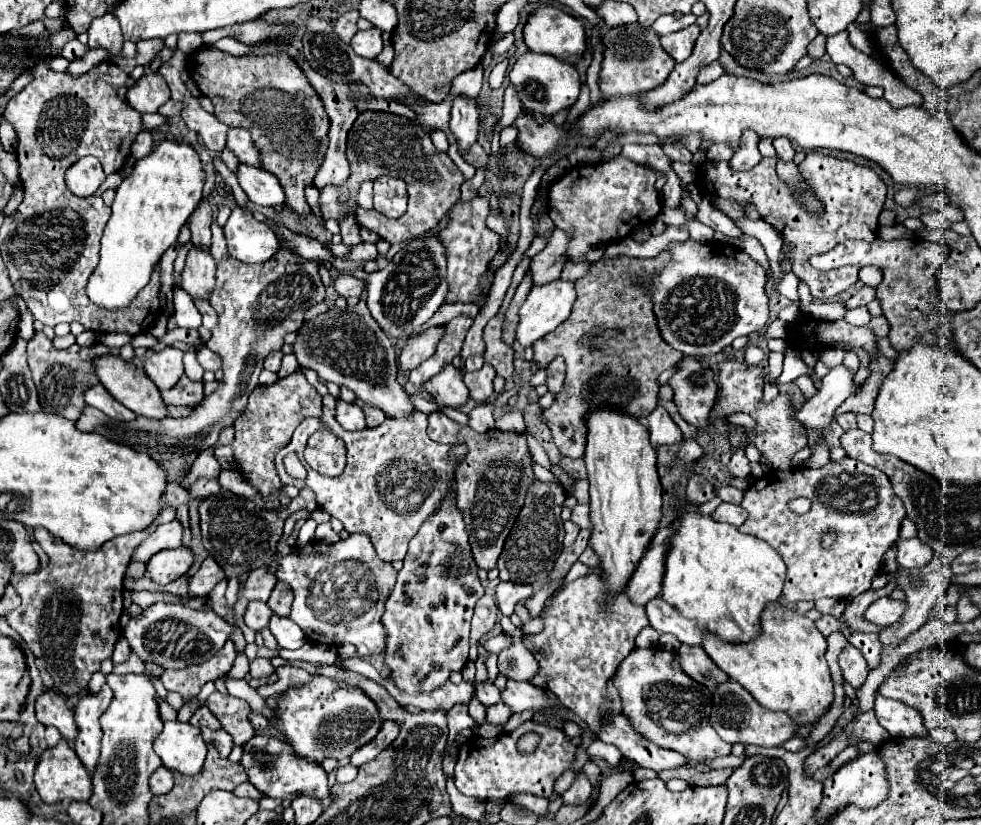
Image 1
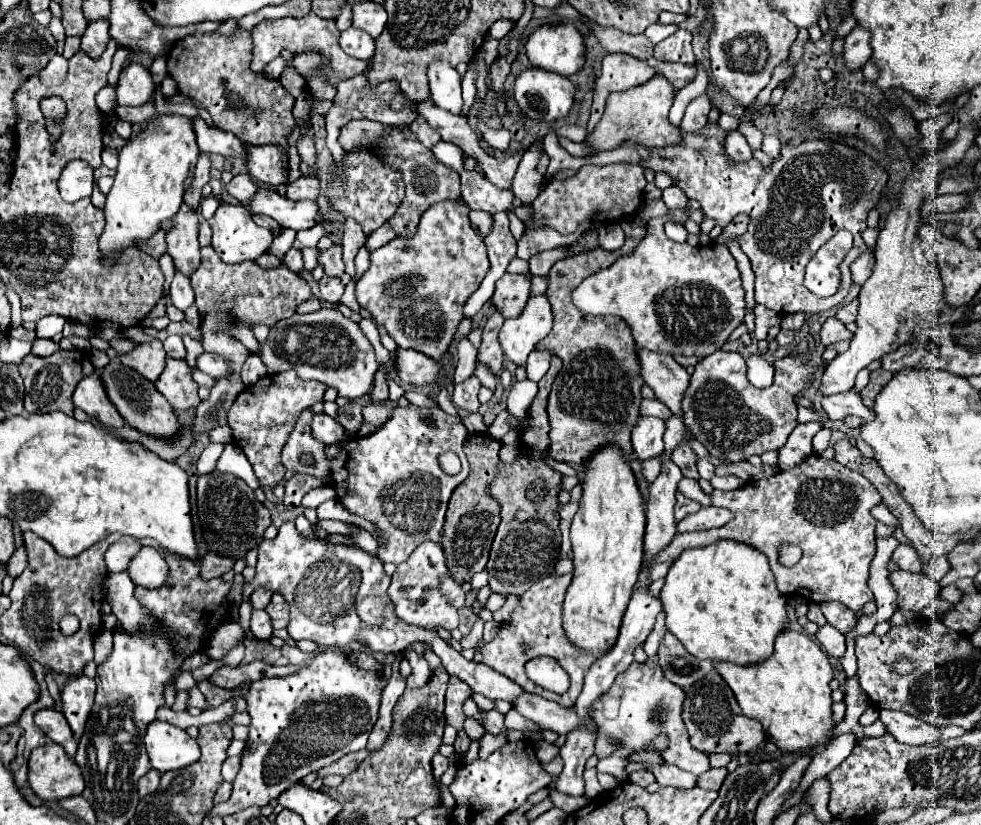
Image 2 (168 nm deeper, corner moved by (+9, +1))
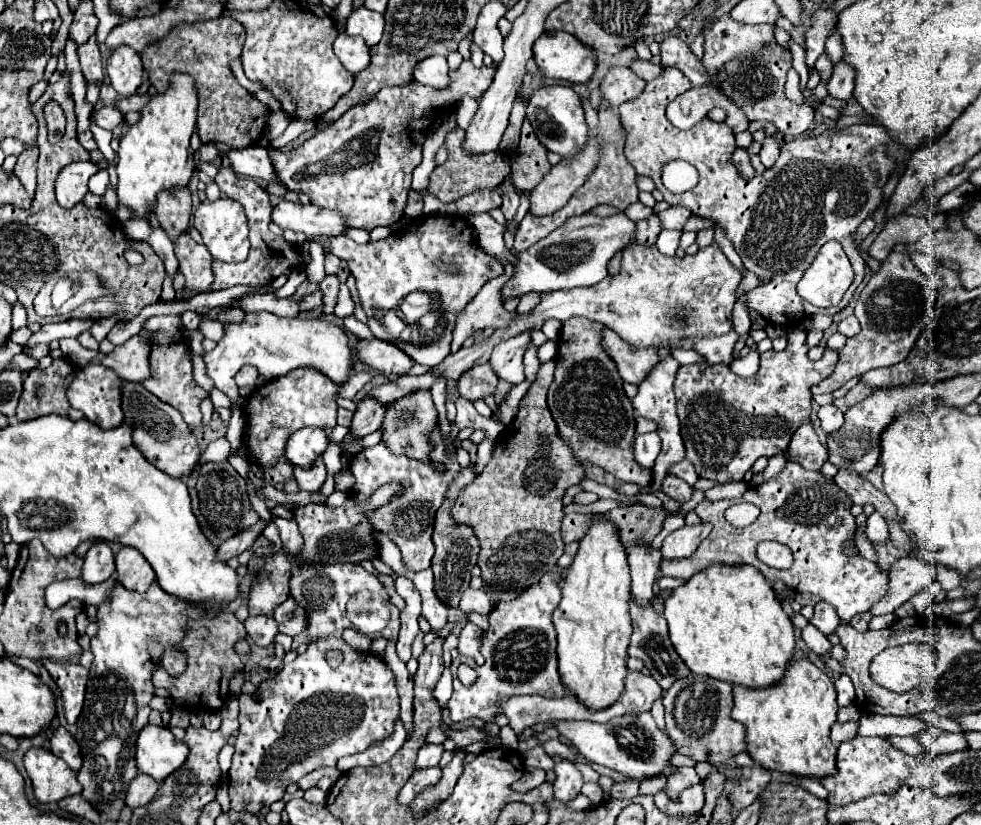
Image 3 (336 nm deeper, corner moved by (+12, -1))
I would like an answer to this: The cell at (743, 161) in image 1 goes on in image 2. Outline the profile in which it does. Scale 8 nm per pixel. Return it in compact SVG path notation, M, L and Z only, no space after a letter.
M732 130L726 136L726 152L730 158L734 158L734 162L746 162L752 158L752 148L748 146L744 134L740 134L738 130Z

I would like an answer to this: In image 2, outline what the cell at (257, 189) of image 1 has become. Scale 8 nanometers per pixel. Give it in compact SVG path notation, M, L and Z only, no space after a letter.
M260 186L258 194L252 198L250 212L266 214L274 218L282 228L292 228L298 232L316 224L320 208L314 200L292 202L286 196L280 196L272 186Z

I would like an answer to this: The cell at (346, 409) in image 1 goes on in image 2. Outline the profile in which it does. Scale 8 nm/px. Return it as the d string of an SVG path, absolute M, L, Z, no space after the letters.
M314 414L312 416L312 436L322 444L336 444L344 436L342 424L338 424L334 418L326 414Z

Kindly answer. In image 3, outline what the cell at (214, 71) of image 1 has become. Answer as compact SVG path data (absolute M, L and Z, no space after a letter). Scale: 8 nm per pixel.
M219 16L209 22L181 24L173 28L165 40L151 44L141 54L143 66L159 94L169 88L173 74L189 74L195 78L199 96L197 128L203 142L223 142L233 148L249 148L265 134L269 108L237 82L229 66L233 60L241 58L243 42L243 26L237 20Z

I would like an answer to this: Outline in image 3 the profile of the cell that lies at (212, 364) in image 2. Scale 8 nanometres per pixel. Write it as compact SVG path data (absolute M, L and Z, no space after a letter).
M259 312L247 314L243 324L227 324L225 328L227 336L223 336L217 342L215 350L207 352L203 358L207 364L207 376L213 380L215 388L219 388L223 394L231 398L231 410L239 407L235 405L240 398L235 374L245 364L253 364L265 380L285 376L295 368L315 368L339 386L347 384L353 372L353 350L349 346L347 334L339 326L327 322L325 318L299 320Z

